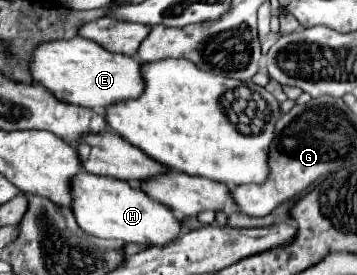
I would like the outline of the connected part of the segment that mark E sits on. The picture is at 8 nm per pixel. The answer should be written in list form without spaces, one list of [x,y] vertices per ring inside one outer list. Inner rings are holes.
[[[74,35],[72,39],[56,39],[40,43],[30,57],[30,75],[34,83],[46,87],[56,99],[90,109],[104,109],[114,101],[138,97],[142,93],[140,63],[134,57],[122,57],[102,49],[98,43]]]

